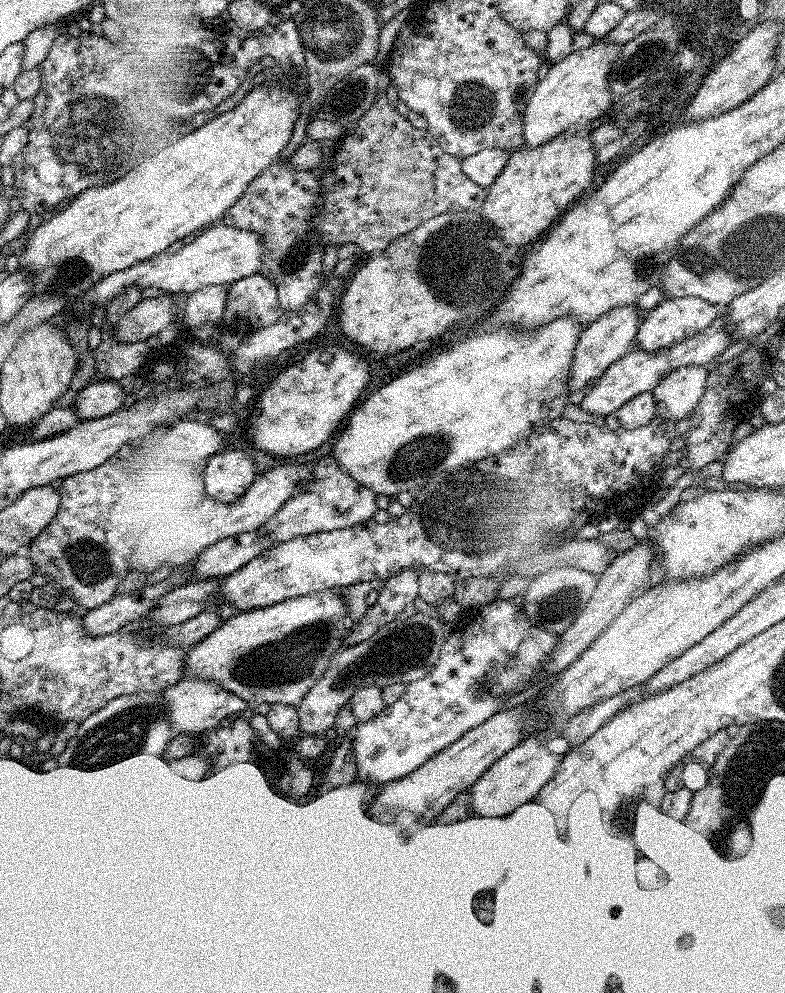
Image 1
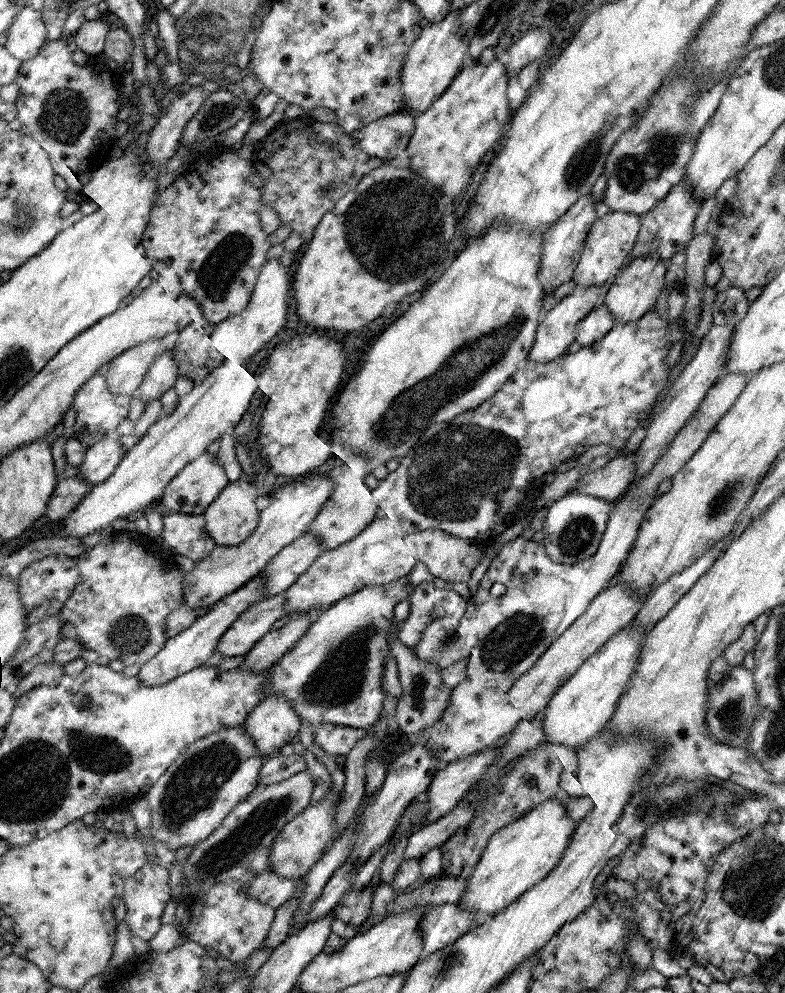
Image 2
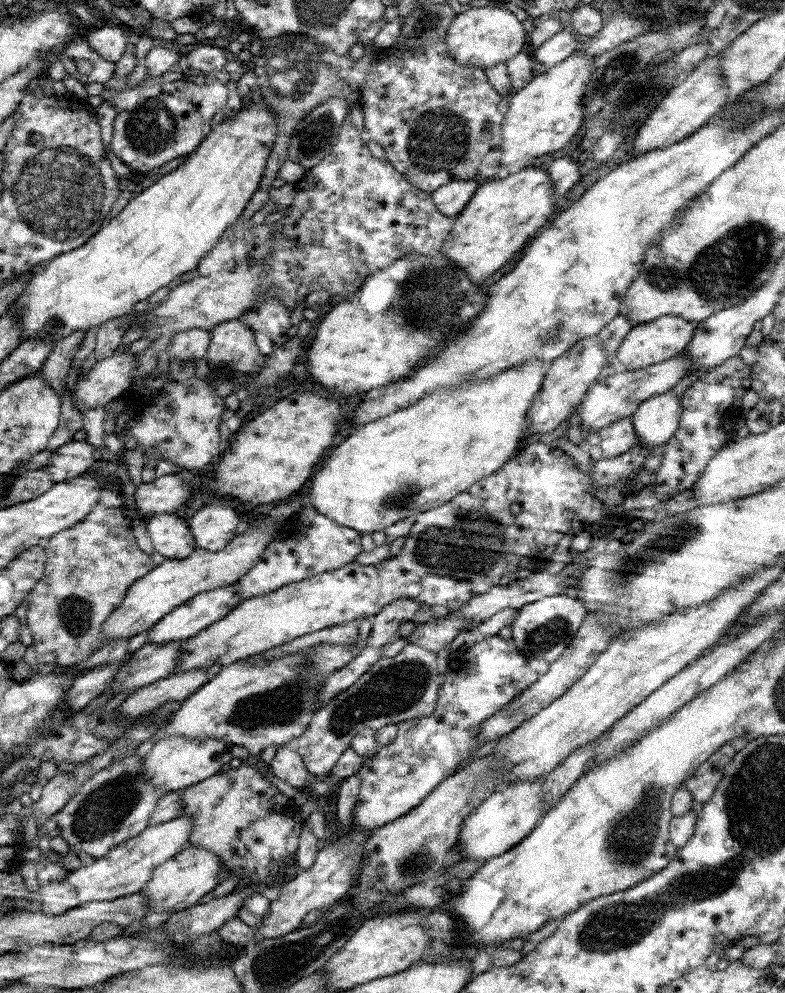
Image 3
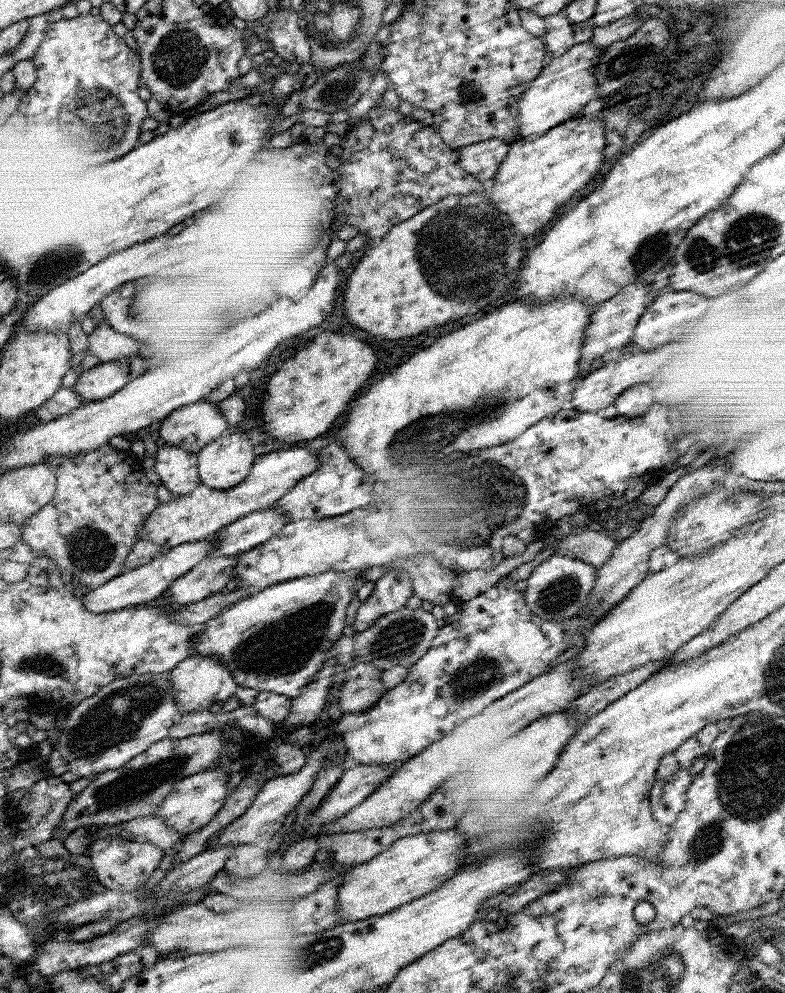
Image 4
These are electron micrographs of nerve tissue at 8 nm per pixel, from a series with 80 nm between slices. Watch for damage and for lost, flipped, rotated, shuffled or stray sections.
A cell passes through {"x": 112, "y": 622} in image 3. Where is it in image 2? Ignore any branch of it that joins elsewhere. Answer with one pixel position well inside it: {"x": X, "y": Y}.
{"x": 291, "y": 510}

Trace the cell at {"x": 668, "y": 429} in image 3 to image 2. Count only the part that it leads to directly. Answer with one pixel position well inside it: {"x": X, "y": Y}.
{"x": 633, "y": 294}

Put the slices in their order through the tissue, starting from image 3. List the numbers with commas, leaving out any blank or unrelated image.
3, 1, 4, 2

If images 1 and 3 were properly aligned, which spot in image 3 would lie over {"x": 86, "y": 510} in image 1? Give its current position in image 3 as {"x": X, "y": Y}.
{"x": 76, "y": 567}

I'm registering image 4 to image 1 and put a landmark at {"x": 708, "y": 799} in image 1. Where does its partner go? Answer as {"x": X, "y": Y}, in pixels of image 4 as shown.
{"x": 697, "y": 793}

